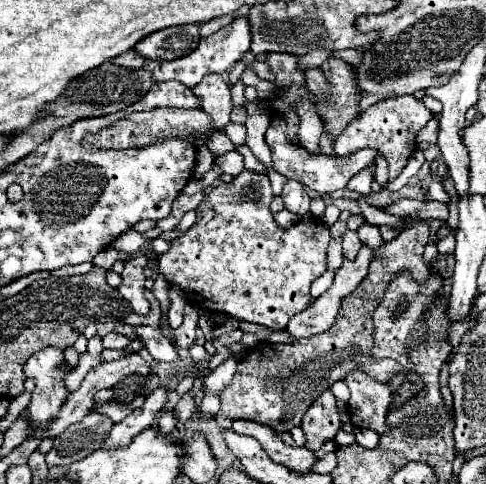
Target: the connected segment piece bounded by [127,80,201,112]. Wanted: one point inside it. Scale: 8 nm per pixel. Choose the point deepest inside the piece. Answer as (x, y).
(172, 94)

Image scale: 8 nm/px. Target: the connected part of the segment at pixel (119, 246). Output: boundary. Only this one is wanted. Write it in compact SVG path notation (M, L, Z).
M127 230L125 234L121 234L119 238L115 238L115 242L111 244L115 250L119 252L129 252L129 254L135 254L137 250L141 250L145 246L147 240L155 240L161 232L159 230L149 230L145 234L139 234L135 230Z

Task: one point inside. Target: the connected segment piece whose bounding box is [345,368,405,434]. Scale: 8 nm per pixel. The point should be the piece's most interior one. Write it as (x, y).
(370, 399)

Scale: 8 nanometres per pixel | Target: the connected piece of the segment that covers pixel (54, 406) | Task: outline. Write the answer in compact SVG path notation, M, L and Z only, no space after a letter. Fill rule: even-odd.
M43 348L35 352L23 368L27 378L35 378L33 400L27 408L35 428L49 426L49 422L57 418L63 402L69 396L67 388L63 386L63 378L67 372L59 368L61 362L63 362L61 350Z

